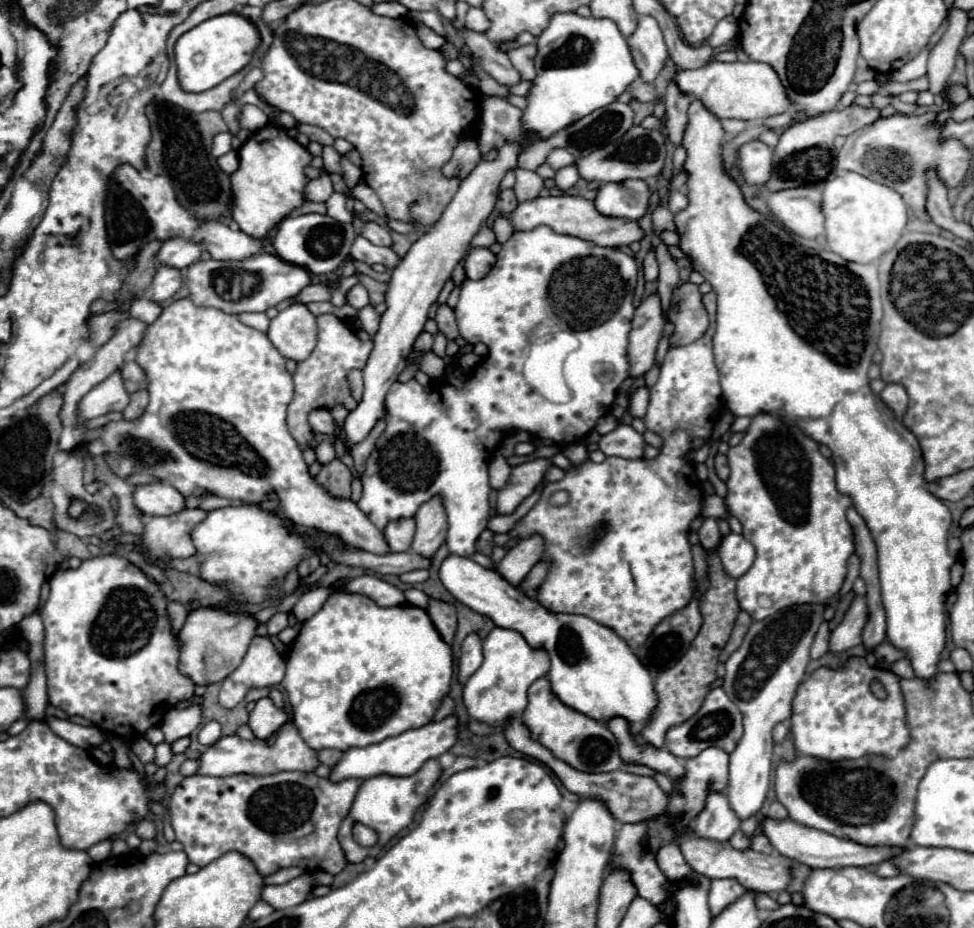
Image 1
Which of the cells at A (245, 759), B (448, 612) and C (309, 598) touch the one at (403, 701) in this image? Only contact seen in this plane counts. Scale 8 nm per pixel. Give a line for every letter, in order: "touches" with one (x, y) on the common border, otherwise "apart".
A: touches (302, 736)
B: touches (436, 628)
C: touches (319, 608)

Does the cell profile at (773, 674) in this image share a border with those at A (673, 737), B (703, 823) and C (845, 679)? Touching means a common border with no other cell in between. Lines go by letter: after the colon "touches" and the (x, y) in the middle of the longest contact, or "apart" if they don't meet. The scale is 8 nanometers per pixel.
A: touches (741, 716)
B: touches (731, 808)
C: touches (794, 695)

